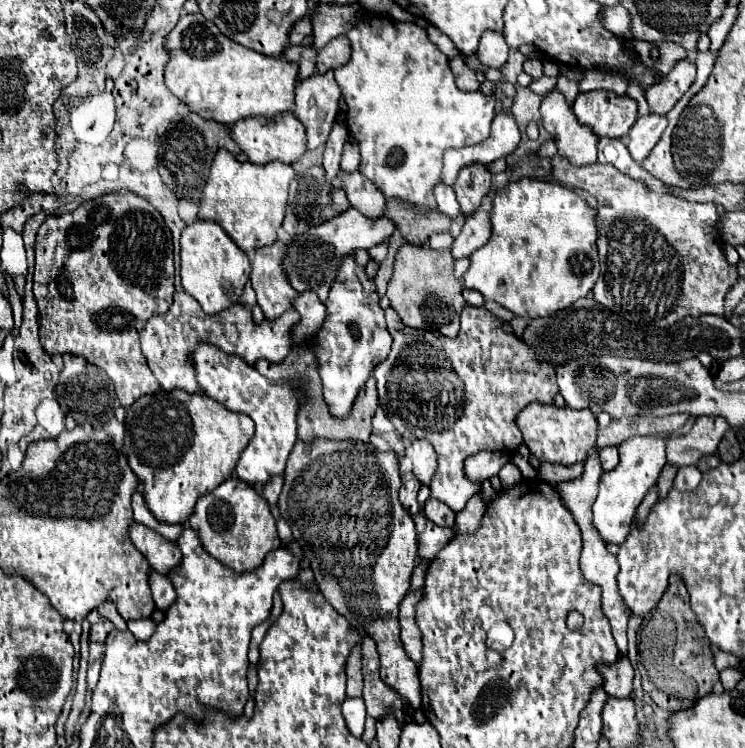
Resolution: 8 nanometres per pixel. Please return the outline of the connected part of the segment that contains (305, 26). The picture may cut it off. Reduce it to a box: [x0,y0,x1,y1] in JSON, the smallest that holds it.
[289,18,313,46]

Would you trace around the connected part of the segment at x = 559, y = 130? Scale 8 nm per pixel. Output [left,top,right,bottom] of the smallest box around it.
[541,90,599,166]

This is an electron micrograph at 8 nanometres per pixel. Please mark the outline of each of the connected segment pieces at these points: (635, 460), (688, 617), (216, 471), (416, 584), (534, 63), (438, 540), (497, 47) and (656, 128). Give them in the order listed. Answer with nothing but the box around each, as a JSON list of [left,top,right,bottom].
[[593,436,665,544],[639,576,719,712],[123,390,253,524],[411,562,429,590],[523,58,543,80],[419,520,455,560],[477,32,509,68],[629,114,667,162]]

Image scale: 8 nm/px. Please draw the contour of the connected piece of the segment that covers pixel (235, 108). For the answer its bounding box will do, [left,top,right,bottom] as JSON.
[165,14,297,124]

